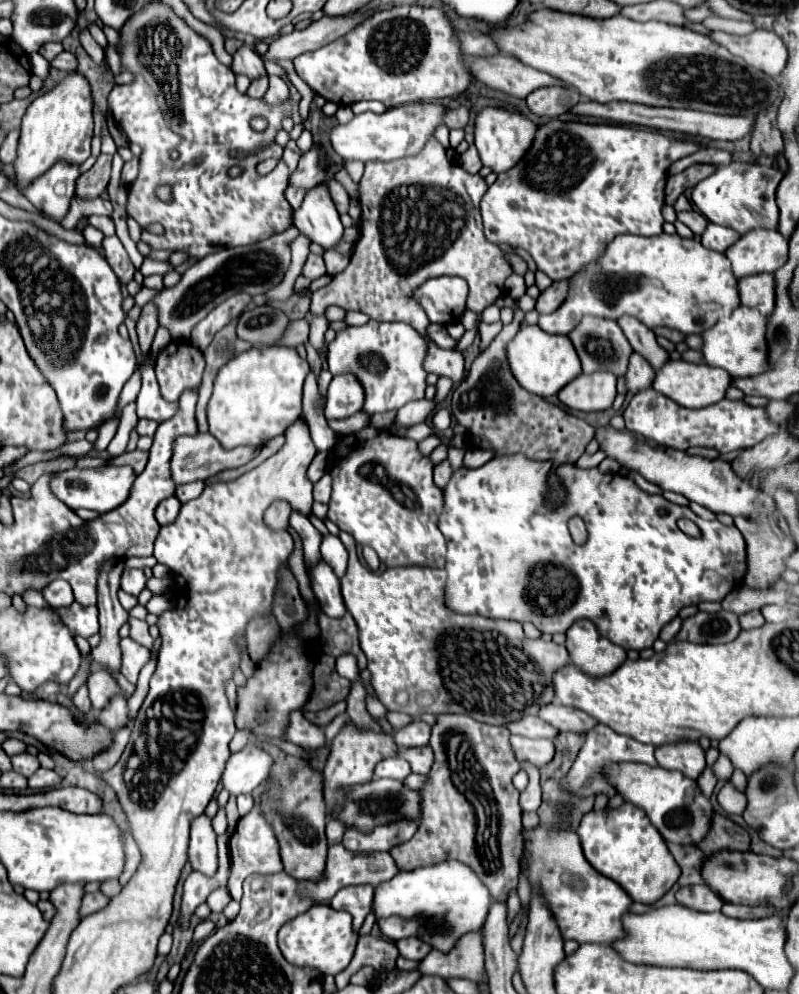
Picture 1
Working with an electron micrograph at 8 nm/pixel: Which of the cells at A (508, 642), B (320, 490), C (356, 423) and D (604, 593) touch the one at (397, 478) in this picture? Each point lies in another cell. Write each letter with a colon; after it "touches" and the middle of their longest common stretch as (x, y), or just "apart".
A: touches (416, 565)
B: touches (332, 486)
C: touches (356, 430)
D: touches (441, 531)

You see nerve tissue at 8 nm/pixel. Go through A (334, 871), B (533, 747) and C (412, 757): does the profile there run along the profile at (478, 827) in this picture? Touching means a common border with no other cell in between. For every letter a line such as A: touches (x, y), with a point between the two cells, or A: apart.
A: touches (394, 860)
B: touches (513, 749)
C: touches (434, 758)

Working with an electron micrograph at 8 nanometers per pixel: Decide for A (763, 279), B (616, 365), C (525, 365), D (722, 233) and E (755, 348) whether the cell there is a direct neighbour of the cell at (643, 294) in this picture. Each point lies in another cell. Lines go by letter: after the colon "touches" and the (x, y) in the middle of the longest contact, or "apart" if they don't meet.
A: touches (738, 292)
B: touches (593, 316)
C: touches (550, 332)
D: touches (710, 248)
E: touches (720, 319)

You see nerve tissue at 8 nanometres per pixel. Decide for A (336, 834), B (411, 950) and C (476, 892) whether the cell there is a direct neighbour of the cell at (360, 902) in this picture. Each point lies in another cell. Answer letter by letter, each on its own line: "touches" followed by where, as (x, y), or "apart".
A: apart
B: apart
C: touches (372, 899)

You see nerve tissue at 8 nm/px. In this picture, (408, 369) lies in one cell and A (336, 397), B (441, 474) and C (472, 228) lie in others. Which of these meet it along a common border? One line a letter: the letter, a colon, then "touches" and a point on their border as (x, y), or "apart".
A: touches (359, 382)
B: apart
C: touches (415, 330)

